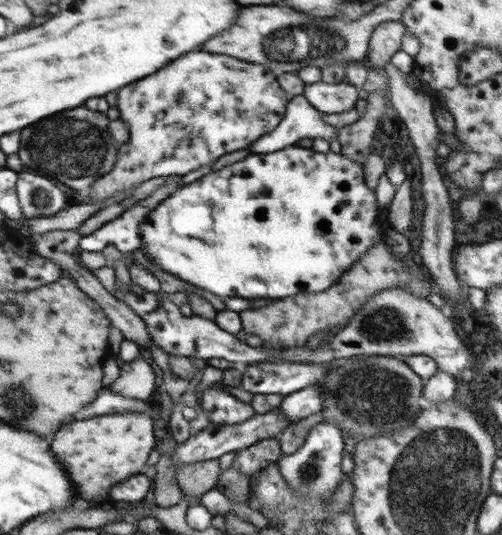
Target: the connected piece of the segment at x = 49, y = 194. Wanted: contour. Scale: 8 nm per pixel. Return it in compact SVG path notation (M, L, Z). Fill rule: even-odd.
M26 170L21 172L19 197L26 218L54 217L71 204L66 192L51 178Z

